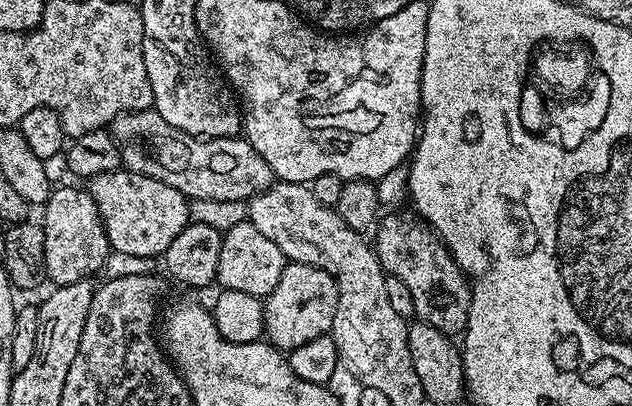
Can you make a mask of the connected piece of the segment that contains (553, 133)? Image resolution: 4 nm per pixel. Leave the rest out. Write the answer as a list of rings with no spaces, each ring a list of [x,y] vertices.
[[[526,56],[526,68],[522,68],[522,80],[518,80],[518,128],[530,136],[530,140],[538,140],[538,144],[546,144],[546,148],[558,148],[558,152],[578,152],[582,144],[590,144],[598,132],[602,132],[602,124],[606,124],[606,116],[610,116],[610,104],[614,104],[614,92],[608,92],[606,72],[598,70],[600,60],[592,60],[592,68],[582,88],[582,96],[558,92],[558,84],[548,82],[538,68],[542,58]]]

